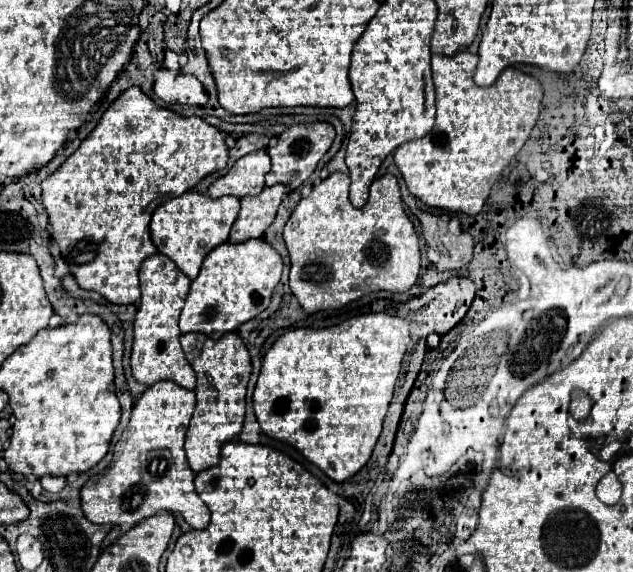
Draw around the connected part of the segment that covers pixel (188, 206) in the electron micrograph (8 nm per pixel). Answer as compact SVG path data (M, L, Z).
M187 191L179 197L167 199L165 203L161 203L155 209L155 213L151 217L151 239L153 239L155 247L163 255L171 257L189 279L195 279L199 275L205 255L211 249L215 249L217 245L227 241L231 225L237 219L237 215L239 215L237 197L211 199L209 195Z

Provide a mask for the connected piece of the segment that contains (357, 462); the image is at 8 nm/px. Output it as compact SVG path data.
M367 313L327 329L291 329L281 335L263 357L253 393L253 409L265 435L289 443L317 465L329 479L343 483L371 457L393 397L403 355L411 343L409 323L387 313Z

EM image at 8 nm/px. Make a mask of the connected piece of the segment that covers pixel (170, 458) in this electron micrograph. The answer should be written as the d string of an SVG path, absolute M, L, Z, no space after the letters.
M161 381L151 385L135 403L133 413L131 413L131 421L125 427L125 449L119 455L119 459L115 461L115 465L109 469L109 473L101 479L91 479L83 485L81 489L81 507L85 517L89 517L89 521L97 521L97 523L111 523L111 525L137 525L139 521L151 517L153 513L159 511L169 511L169 513L181 513L183 519L193 527L193 529L205 529L209 525L209 517L211 511L207 509L207 505L199 499L195 487L193 487L193 479L195 473L191 471L187 457L185 457L185 433L191 421L195 409L195 393L187 391L183 387L179 387L177 383L171 381Z

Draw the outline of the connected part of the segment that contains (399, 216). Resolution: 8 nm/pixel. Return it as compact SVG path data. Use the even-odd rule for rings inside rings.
M333 173L325 181L321 181L313 191L299 201L295 211L283 229L283 239L291 257L291 273L289 287L297 297L301 309L305 313L317 313L323 309L341 309L347 303L371 293L371 291L391 291L403 293L411 289L419 277L421 269L421 253L419 253L419 237L411 219L405 213L399 183L395 175L387 173L373 181L369 201L363 209L355 209L349 203L349 175Z

